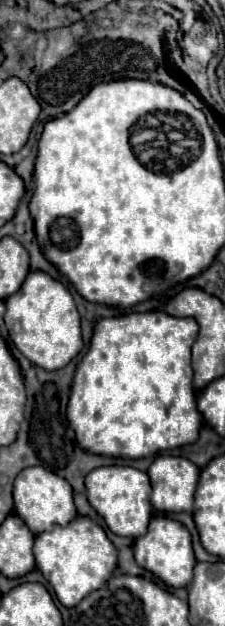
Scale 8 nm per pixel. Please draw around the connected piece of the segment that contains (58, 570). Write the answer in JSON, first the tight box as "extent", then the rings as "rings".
{"extent":[33,516,117,608],"rings":[[[77,516],[67,526],[55,526],[51,532],[43,532],[35,536],[33,554],[35,554],[37,570],[51,584],[57,600],[67,608],[77,606],[81,598],[105,586],[105,582],[111,578],[111,574],[117,568],[115,546],[107,538],[105,530],[87,516]]]}

